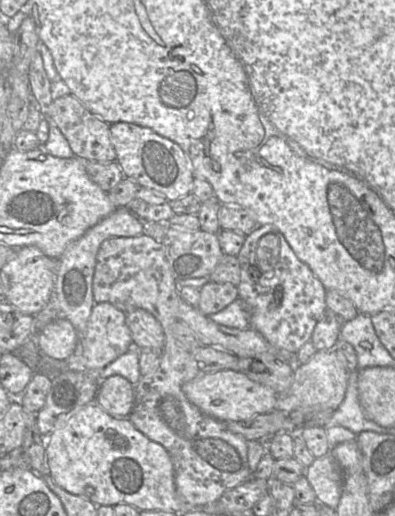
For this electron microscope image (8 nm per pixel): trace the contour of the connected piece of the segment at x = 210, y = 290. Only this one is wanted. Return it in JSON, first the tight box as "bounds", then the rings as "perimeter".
{"bounds":[197,282,238,315],"perimeter":[[[207,282],[200,289],[197,308],[204,315],[220,312],[238,298],[238,288],[231,283]]]}

